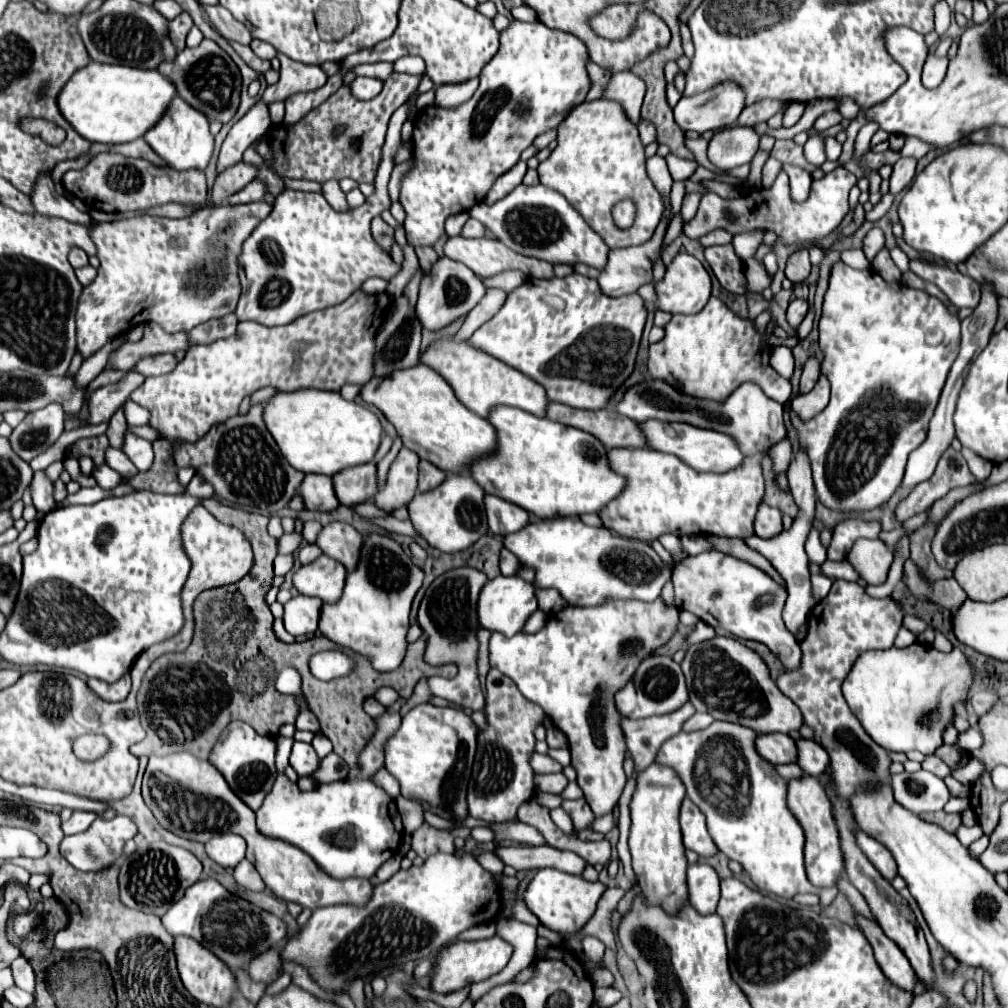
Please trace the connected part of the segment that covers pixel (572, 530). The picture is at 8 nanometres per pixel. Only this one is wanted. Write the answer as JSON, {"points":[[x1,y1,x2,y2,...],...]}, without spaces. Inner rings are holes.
{"points":[[580,517,568,519,540,519,536,523,526,525,524,529,510,533,504,537,504,547,512,551,524,567,536,571,534,585,542,589,556,589,570,605,598,605,606,599,638,599,638,601,654,601,664,583,670,577,668,567,660,561,656,551,638,539,620,537,604,527,590,527,580,521]]}

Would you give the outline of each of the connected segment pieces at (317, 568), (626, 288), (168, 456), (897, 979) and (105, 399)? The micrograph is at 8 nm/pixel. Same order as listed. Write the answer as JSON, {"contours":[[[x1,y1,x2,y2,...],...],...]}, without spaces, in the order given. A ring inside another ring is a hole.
{"contours":[[[320,555,316,561,302,565,294,575,292,583,302,595,320,597,326,603,340,599,346,579,346,567,328,555]],[[662,219,654,237,644,245,612,249,608,257,608,265,600,269,598,275,600,291,608,297,622,297,628,293,636,293,638,287,650,283,652,263,658,259,664,231,666,231,666,223]],[[156,439,154,443,152,469,136,473,132,479,124,479,134,489,150,489,156,493,186,493,176,477,176,463,172,457,172,445,168,439]],[[858,917,858,923,860,923,862,933,864,933,866,939,870,941,870,945,874,947,876,961,878,961,880,969,884,971,884,975,886,975,896,987,914,993,914,987,916,987,916,983,918,983,918,977,916,977,916,973,912,971,912,965,910,965,910,961,906,959,906,955,900,951,900,947,898,947,892,939,888,939,888,937,884,935,884,931,882,931,876,923,872,923,872,921,864,919,864,917]],[[130,371,122,381,92,391,90,397,88,397,86,425,98,425,102,421,108,421,114,415,114,411,128,401,130,393,142,381,144,381,144,375,138,375,138,373]]]}

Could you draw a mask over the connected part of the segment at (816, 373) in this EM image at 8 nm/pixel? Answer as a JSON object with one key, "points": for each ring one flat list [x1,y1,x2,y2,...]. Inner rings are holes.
{"points":[[812,355,812,357,808,357,808,361,804,365,804,371,802,371,800,393,808,393,814,387,814,383,818,381,818,377,820,377,820,361]]}

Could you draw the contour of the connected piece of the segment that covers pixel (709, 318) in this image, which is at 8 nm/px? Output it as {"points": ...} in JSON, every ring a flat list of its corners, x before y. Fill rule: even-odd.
{"points":[[712,295,700,313,672,315,664,331,664,339,650,345,648,373,652,377,668,379,688,395,724,401,746,381,764,385,766,373,770,373,770,397,782,397,782,401,790,399,790,381,780,377,768,363,770,345,762,341,750,319,738,317,718,297]]}

